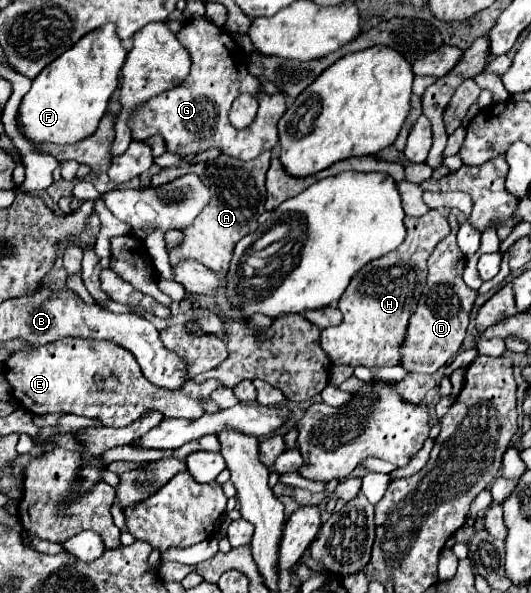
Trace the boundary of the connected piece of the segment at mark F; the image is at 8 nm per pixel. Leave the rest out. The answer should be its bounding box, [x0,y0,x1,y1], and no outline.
[17,23,127,145]

